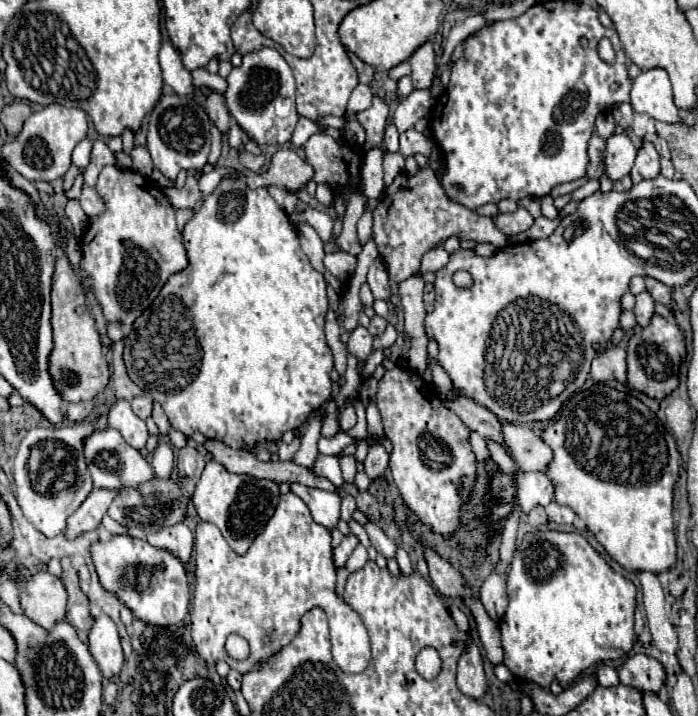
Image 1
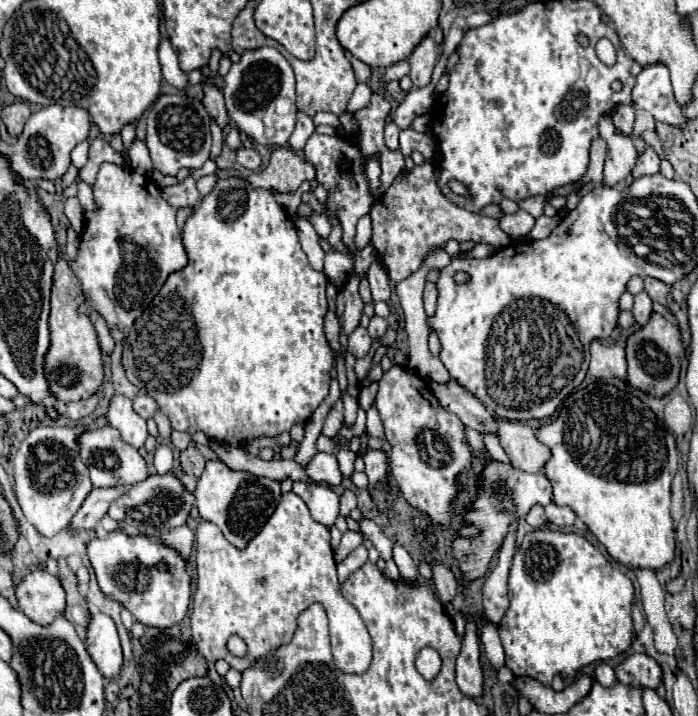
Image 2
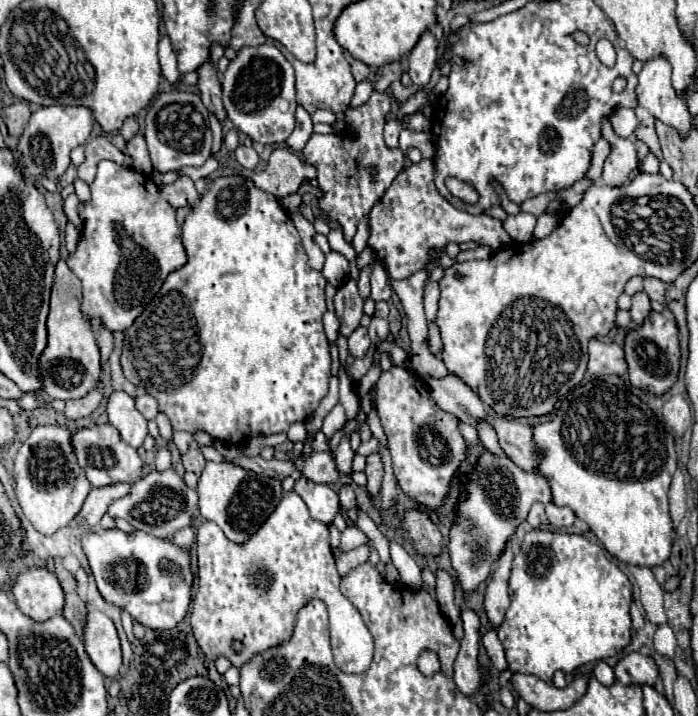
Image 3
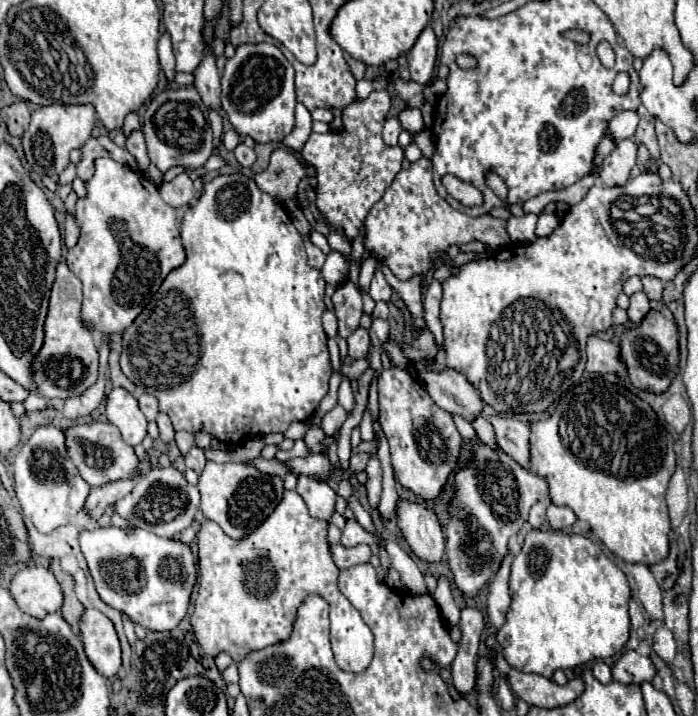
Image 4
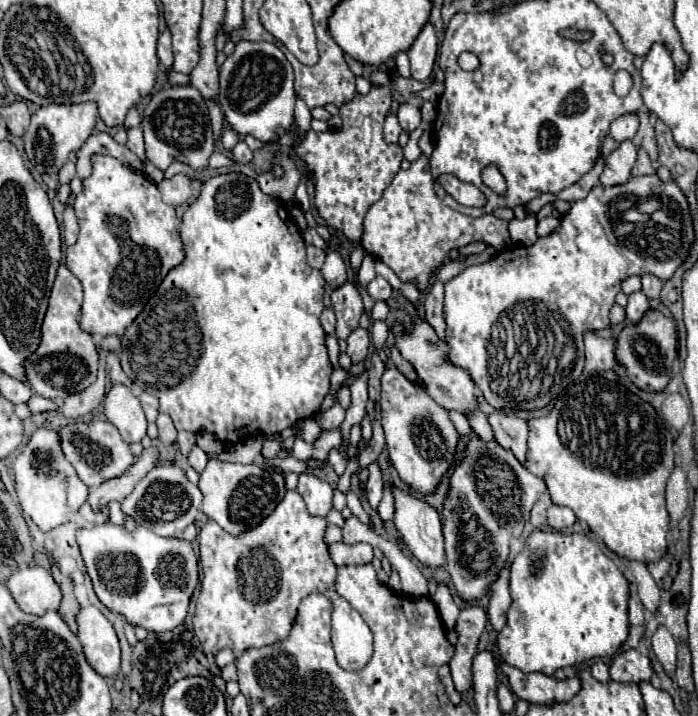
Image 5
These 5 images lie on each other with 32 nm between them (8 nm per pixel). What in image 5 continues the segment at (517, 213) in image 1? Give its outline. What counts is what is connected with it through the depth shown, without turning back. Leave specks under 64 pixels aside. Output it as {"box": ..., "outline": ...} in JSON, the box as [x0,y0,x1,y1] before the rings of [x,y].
{"box":[508,214,538,246],"outline":[[[526,214],[524,220],[512,218],[508,230],[510,230],[510,238],[512,238],[514,244],[528,246],[528,244],[534,244],[538,240],[538,236],[536,236],[536,216],[534,214]]]}

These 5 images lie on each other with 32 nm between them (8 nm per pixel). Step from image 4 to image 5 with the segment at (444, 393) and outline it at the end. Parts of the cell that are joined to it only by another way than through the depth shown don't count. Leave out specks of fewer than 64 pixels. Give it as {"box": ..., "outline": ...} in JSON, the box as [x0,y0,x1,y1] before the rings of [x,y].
{"box":[394,320,478,414],"outline":[[[426,320],[416,322],[412,326],[412,334],[408,334],[408,336],[402,334],[402,326],[394,326],[394,334],[396,334],[396,346],[398,346],[400,354],[416,368],[418,382],[426,388],[426,392],[432,396],[432,400],[438,406],[442,406],[446,410],[456,410],[462,414],[470,414],[470,412],[478,410],[476,386],[472,384],[468,372],[448,364],[448,346],[444,344],[444,340],[436,338],[434,330],[428,326]]]}

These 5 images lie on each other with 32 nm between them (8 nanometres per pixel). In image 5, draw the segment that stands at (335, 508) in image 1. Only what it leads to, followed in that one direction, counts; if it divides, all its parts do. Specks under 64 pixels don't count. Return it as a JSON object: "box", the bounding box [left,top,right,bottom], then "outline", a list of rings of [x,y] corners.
{"box":[296,472,334,518],"outline":[[[307,472],[299,475],[296,490],[304,498],[308,512],[312,516],[320,516],[320,518],[328,516],[328,512],[332,510],[332,496],[334,496],[334,490],[330,488],[328,482]]]}

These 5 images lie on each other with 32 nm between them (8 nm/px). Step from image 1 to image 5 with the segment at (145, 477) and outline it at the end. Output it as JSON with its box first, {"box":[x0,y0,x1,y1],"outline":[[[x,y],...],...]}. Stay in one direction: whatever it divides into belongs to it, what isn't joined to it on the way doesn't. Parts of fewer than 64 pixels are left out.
{"box":[60,420,136,486],"outline":[[[94,420],[90,424],[74,422],[74,424],[60,428],[60,436],[62,436],[64,454],[76,468],[80,480],[84,480],[84,484],[88,484],[88,486],[98,486],[106,480],[118,478],[118,476],[126,474],[128,468],[136,462],[136,456],[132,454],[130,446],[120,438],[118,428],[110,422],[100,422],[100,420],[98,422]]]}

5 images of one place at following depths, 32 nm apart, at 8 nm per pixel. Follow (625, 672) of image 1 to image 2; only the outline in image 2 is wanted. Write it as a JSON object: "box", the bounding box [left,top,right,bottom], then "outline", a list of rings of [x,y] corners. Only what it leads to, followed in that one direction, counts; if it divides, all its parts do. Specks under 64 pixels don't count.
{"box":[616,654,662,690],"outline":[[[646,654],[628,656],[620,666],[616,666],[616,676],[620,684],[636,688],[658,690],[658,686],[662,684],[660,664]]]}

